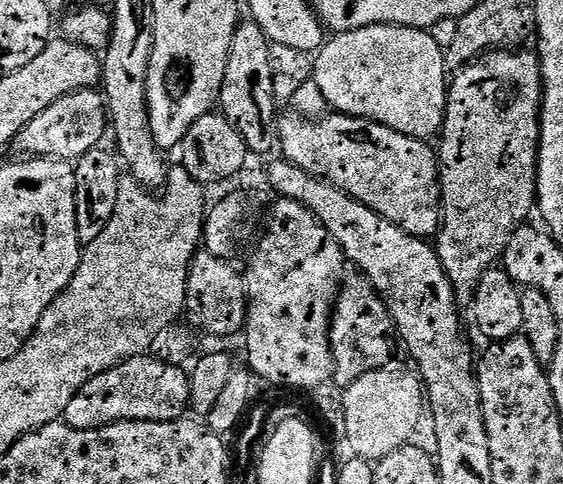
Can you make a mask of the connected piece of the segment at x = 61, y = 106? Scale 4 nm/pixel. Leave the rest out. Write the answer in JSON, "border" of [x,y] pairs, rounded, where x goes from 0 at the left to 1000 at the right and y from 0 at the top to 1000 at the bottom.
{"border":[[[174,182],[140,184],[101,205],[66,246],[59,246],[37,277],[37,293],[55,320],[82,320],[107,333],[139,335],[160,308],[178,306],[176,291],[194,275],[194,236],[185,194]]]}

